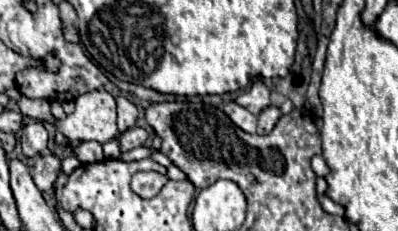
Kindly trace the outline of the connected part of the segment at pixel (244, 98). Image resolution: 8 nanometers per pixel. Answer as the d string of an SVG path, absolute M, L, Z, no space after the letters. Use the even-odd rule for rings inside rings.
M258 80L252 84L250 90L242 92L238 98L236 98L236 104L244 106L246 110L250 110L252 114L260 114L264 108L270 106L270 90Z

